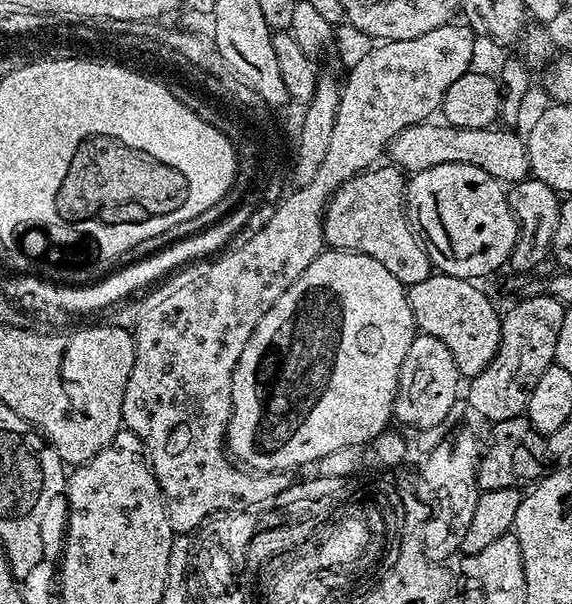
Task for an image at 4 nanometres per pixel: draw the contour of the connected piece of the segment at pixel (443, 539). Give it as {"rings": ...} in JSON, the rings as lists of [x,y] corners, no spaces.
{"rings":[[[460,433],[449,441],[440,441],[428,457],[423,458],[416,477],[416,493],[428,508],[428,518],[422,521],[422,546],[426,559],[437,563],[448,563],[457,552],[461,552],[466,531],[472,526],[475,508],[479,506],[481,488],[476,479],[476,468],[480,465],[482,445],[472,433]]]}

